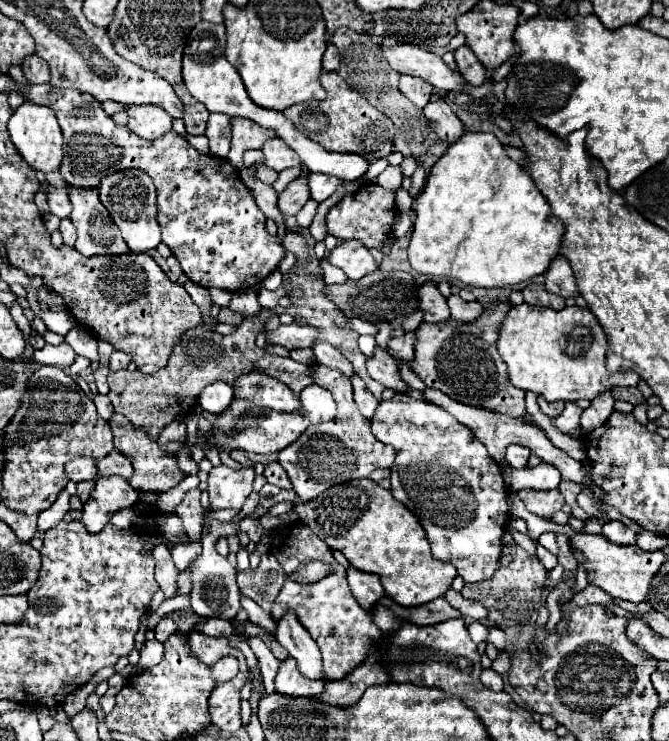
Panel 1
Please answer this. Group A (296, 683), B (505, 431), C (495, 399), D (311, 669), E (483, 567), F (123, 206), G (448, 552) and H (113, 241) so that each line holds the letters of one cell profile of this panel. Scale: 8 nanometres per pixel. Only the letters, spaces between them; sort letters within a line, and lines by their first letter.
A
B
C
D
E G
F
H

